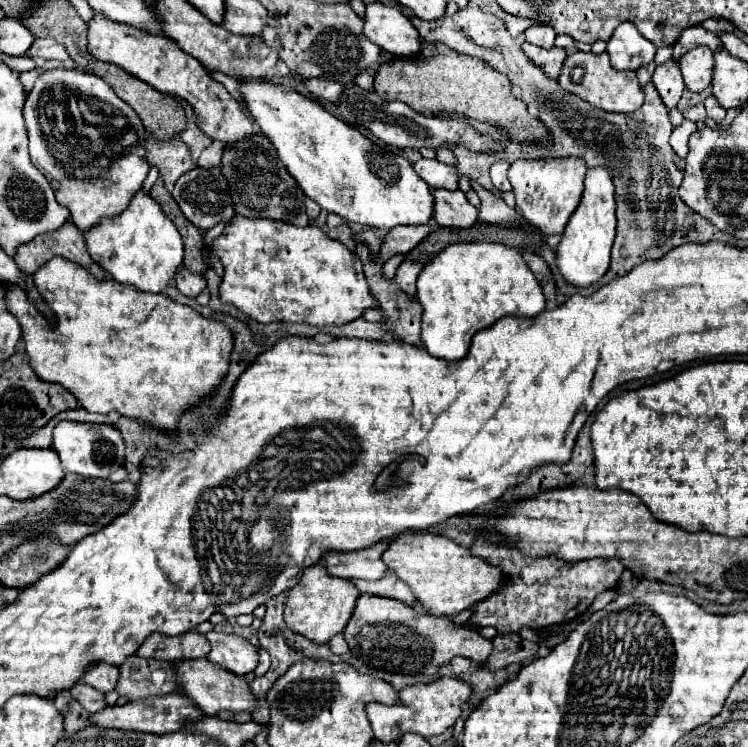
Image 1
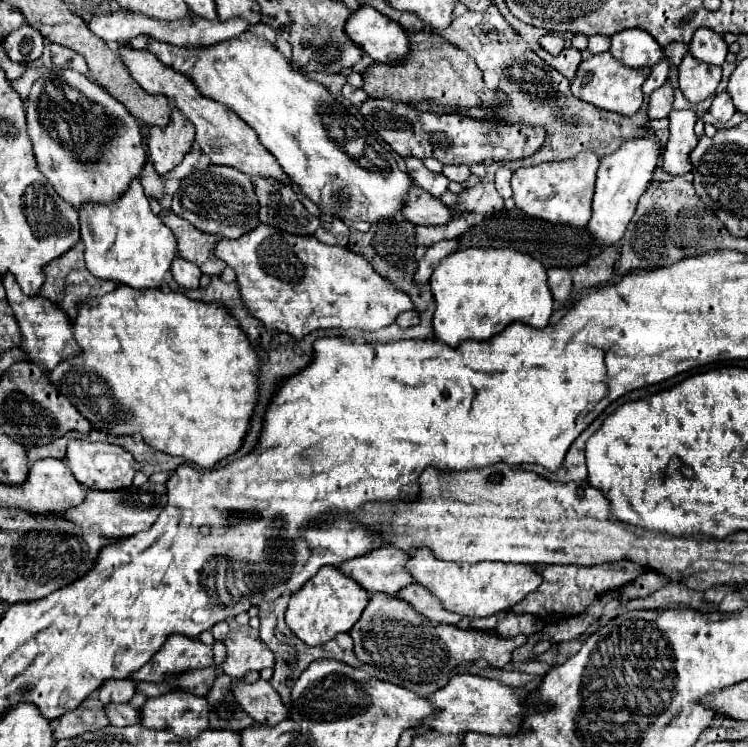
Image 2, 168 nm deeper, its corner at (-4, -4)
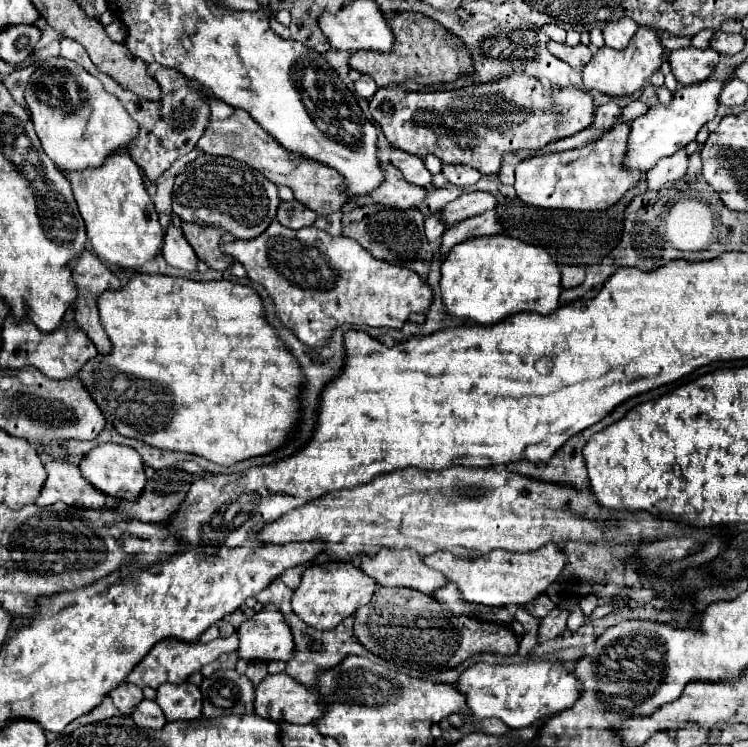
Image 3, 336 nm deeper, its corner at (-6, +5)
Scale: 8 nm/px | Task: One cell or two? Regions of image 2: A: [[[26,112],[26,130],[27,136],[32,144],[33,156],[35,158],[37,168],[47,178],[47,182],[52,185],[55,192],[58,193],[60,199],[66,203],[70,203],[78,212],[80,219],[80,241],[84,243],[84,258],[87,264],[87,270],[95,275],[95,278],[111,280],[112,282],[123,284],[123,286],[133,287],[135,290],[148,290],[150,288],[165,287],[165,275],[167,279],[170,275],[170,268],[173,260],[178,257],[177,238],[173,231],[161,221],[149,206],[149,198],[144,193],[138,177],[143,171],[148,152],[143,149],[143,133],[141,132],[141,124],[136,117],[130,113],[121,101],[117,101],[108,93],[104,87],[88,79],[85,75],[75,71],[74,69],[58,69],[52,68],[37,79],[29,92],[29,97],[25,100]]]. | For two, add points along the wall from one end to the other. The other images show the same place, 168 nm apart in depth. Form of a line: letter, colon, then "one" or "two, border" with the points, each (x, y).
A: two, border (137, 178), (113, 202), (86, 202), (78, 211)

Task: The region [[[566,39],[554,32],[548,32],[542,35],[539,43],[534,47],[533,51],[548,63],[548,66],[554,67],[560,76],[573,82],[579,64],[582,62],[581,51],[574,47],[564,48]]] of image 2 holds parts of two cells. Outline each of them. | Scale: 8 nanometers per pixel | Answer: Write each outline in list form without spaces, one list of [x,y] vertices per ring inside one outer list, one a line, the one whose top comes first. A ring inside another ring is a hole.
[[[548,32],[546,35],[542,35],[539,39],[539,46],[543,48],[544,51],[550,53],[553,56],[559,55],[561,50],[564,49],[564,43],[566,39],[554,32]]]
[[[539,44],[534,47],[533,51],[548,63],[548,66],[554,67],[558,71],[560,76],[564,79],[573,82],[576,71],[578,71],[579,64],[582,62],[581,51],[574,49],[574,47],[567,47],[561,50],[561,53],[557,56],[553,56],[547,51],[544,51]]]

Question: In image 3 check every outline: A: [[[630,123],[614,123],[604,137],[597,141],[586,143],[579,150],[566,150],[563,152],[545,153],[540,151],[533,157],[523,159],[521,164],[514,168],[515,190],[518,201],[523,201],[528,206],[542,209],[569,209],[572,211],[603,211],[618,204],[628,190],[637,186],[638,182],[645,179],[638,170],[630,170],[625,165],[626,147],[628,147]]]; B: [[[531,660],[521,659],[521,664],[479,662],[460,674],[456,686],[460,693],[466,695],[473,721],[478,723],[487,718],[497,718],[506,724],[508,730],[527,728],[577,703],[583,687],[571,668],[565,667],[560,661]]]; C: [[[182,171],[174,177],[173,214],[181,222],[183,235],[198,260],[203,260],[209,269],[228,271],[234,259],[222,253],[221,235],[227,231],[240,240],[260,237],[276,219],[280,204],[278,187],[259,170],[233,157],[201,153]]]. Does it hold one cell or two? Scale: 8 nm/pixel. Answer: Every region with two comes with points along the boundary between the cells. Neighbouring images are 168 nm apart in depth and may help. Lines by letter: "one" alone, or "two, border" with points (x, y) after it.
A: one
B: one
C: two, border (181, 223), (190, 221), (220, 226), (224, 230)

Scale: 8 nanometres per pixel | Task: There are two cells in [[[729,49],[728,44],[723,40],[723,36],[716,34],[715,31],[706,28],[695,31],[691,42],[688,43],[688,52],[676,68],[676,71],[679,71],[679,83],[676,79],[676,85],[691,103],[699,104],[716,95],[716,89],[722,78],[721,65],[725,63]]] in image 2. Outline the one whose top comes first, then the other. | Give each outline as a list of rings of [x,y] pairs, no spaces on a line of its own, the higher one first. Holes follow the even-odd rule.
[[[706,28],[695,31],[691,42],[688,43],[688,53],[691,53],[693,57],[704,63],[717,66],[725,63],[729,49],[728,44],[723,40],[723,36]]]
[[[687,52],[676,68],[679,71],[679,83],[676,79],[676,85],[686,99],[699,104],[716,95],[722,78],[721,69],[721,66],[704,63]]]

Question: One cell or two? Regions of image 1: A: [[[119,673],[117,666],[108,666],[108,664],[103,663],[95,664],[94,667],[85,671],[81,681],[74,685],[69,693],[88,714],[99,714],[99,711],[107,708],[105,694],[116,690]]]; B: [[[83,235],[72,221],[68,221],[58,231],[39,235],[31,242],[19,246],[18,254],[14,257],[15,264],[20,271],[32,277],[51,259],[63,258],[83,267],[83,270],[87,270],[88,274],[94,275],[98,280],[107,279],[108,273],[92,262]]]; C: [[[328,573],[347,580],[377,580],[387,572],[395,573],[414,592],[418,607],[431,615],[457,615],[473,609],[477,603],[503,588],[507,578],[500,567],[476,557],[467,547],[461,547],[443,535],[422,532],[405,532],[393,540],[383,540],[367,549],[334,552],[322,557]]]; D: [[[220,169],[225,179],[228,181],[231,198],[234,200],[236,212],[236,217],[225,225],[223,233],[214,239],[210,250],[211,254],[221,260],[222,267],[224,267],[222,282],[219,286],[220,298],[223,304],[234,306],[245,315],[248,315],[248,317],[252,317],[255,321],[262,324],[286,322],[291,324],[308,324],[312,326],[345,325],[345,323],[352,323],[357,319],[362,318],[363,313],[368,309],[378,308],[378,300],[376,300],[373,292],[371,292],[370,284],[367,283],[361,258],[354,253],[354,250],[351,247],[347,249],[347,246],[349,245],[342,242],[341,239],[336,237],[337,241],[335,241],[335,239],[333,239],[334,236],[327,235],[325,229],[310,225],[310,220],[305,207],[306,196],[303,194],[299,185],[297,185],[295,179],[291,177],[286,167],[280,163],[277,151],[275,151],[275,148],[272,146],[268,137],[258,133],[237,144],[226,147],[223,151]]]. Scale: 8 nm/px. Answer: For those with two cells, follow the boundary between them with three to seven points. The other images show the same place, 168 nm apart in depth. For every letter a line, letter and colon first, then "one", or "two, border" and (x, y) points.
A: two, border (80, 681), (85, 682), (104, 694)
B: one
C: two, border (389, 541), (381, 557), (388, 571)
D: two, border (236, 214), (248, 217), (273, 218), (300, 226), (309, 225)

